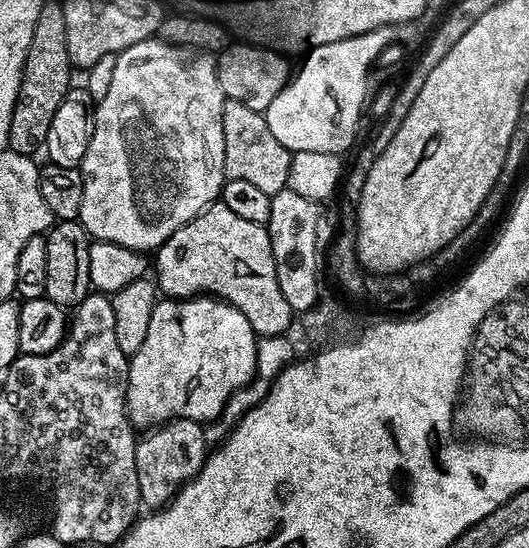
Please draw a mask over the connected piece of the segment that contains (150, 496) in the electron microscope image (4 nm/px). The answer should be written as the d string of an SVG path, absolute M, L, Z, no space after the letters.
M173 418L162 426L147 430L135 441L136 480L140 482L140 500L147 511L169 506L174 495L202 470L208 457L207 427L196 420Z

